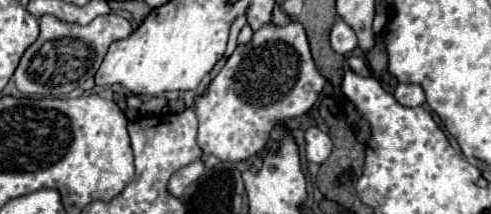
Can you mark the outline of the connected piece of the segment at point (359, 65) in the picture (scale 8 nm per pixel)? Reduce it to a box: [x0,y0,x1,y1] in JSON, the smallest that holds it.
[348,55,370,77]

